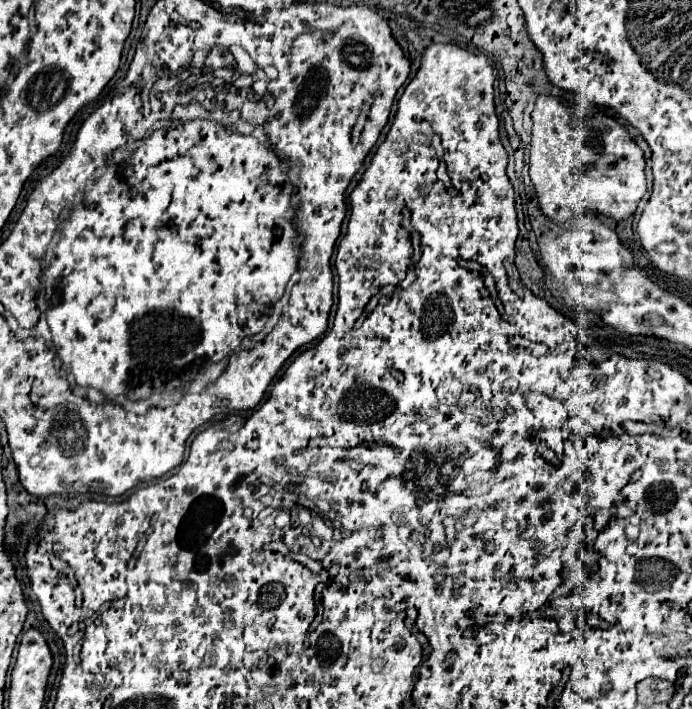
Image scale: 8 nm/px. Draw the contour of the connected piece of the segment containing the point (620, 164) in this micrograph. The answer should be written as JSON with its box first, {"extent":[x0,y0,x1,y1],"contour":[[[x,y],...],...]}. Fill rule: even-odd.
{"extent":[530,96,646,224],"contour":[[[538,96],[532,110],[532,134],[530,134],[530,180],[536,190],[540,212],[554,224],[564,224],[584,214],[604,214],[614,220],[626,220],[638,208],[638,202],[646,194],[644,154],[634,144],[630,134],[604,112],[594,112],[584,120],[572,120],[568,108],[554,96]]]}

